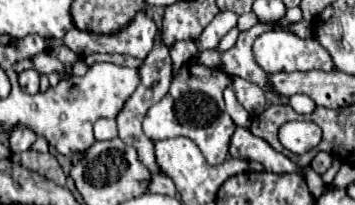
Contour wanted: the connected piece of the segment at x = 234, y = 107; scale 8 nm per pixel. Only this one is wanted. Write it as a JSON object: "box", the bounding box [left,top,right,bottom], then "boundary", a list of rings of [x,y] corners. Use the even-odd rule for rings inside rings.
{"box":[224,85,250,129],"boundary":[[[230,85],[224,89],[224,103],[226,103],[226,111],[232,117],[232,121],[236,125],[248,129],[250,127],[250,113],[236,101],[236,95],[234,95],[234,91],[232,91]]]}

